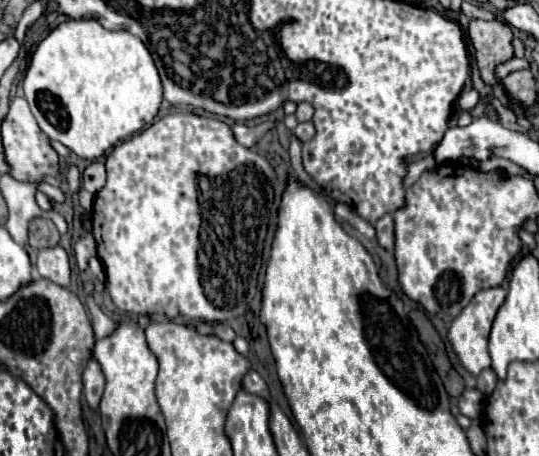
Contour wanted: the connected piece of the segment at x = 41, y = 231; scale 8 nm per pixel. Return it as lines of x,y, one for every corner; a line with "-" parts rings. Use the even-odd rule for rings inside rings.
33,218
29,224
29,246
33,250
51,248
59,244
59,230
47,218

